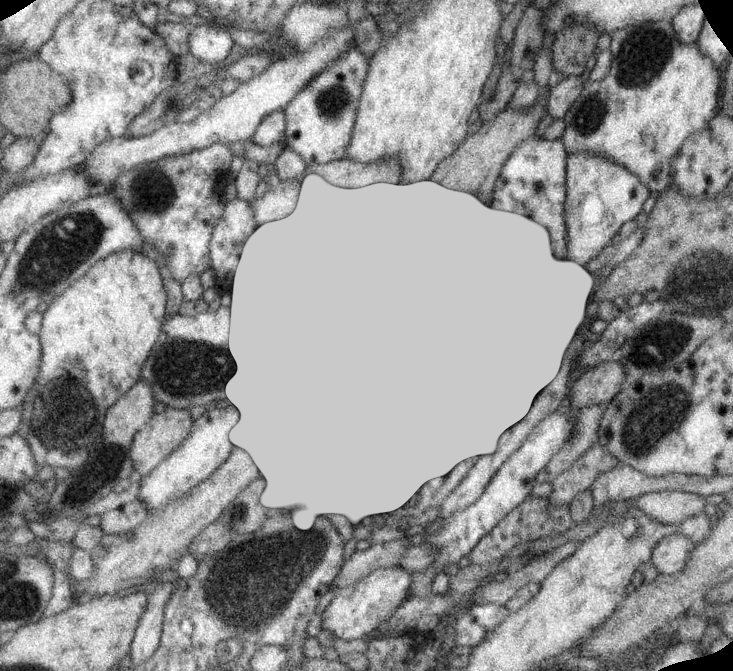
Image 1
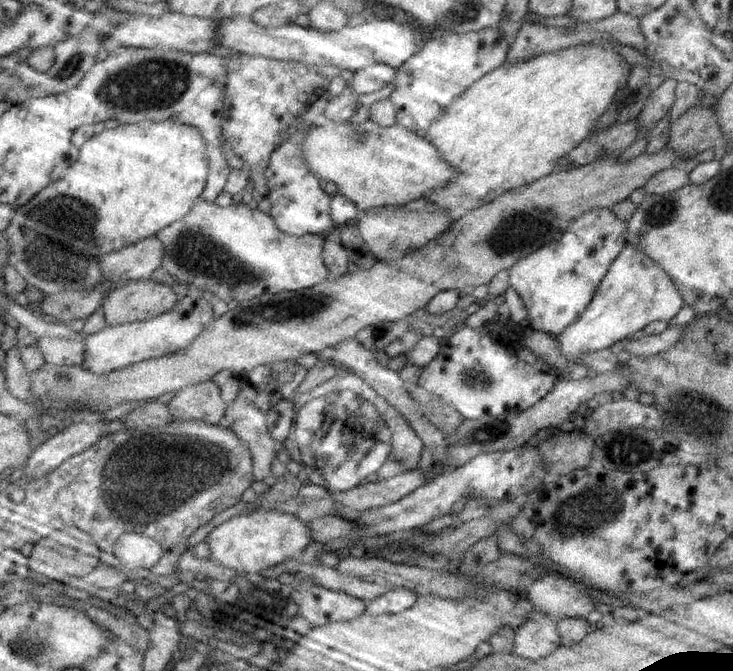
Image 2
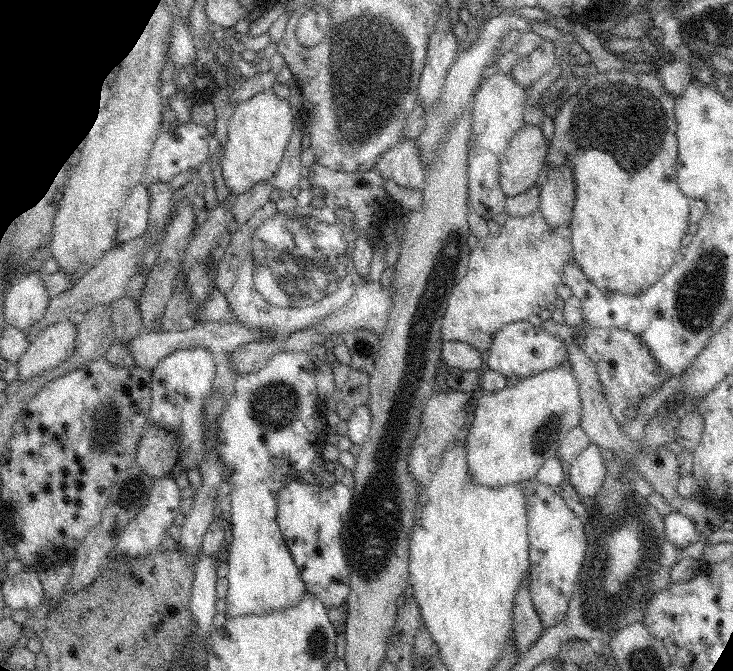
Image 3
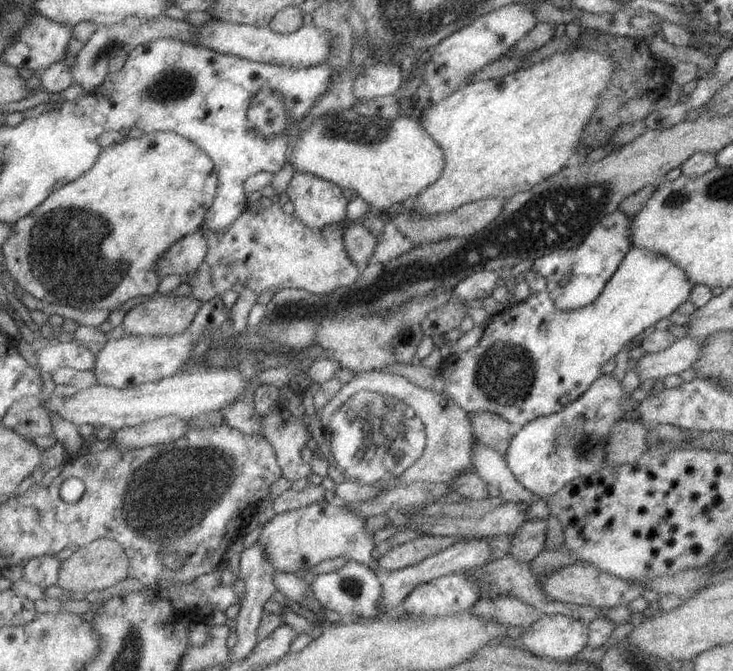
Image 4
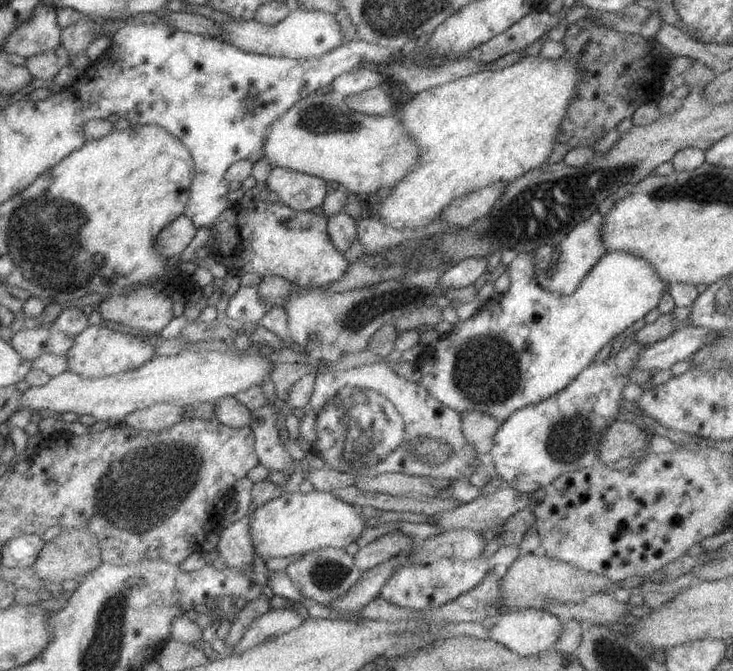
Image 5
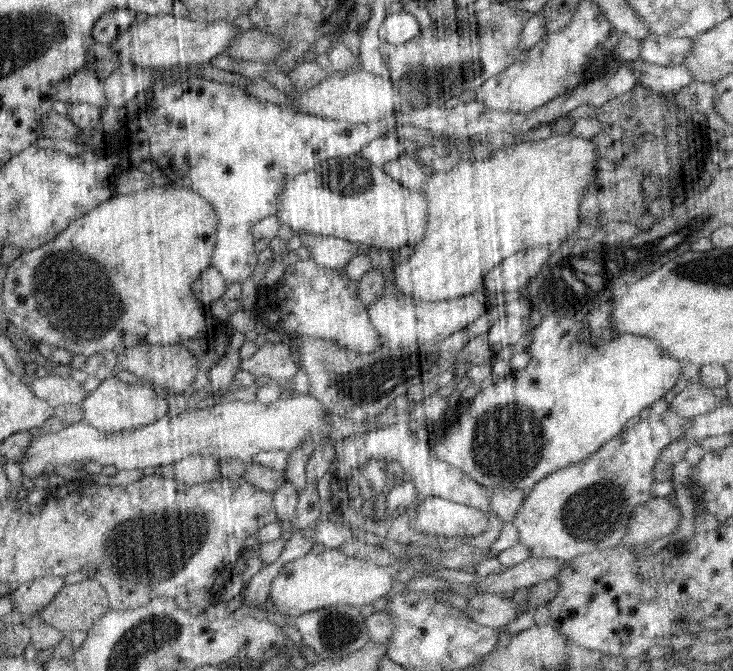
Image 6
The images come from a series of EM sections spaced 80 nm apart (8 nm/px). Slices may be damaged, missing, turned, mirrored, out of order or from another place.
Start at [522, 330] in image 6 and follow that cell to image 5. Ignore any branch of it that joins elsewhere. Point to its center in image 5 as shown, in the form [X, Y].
[466, 274]

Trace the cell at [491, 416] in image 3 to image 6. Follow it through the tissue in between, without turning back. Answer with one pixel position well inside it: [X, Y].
[346, 197]

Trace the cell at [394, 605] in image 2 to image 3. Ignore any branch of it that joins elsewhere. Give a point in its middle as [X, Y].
[132, 221]

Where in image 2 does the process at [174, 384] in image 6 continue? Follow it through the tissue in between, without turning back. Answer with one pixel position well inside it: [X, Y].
[134, 303]

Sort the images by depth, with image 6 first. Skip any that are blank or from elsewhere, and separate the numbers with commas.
6, 5, 4, 3, 2, 1

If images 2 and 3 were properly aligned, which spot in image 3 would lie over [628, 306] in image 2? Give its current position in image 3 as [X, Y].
[255, 570]

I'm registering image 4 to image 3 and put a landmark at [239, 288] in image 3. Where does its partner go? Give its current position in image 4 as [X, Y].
[429, 469]

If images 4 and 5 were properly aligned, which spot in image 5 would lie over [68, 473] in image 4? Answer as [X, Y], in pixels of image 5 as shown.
[47, 459]

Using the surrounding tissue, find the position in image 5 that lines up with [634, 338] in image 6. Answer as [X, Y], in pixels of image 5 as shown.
[608, 262]

